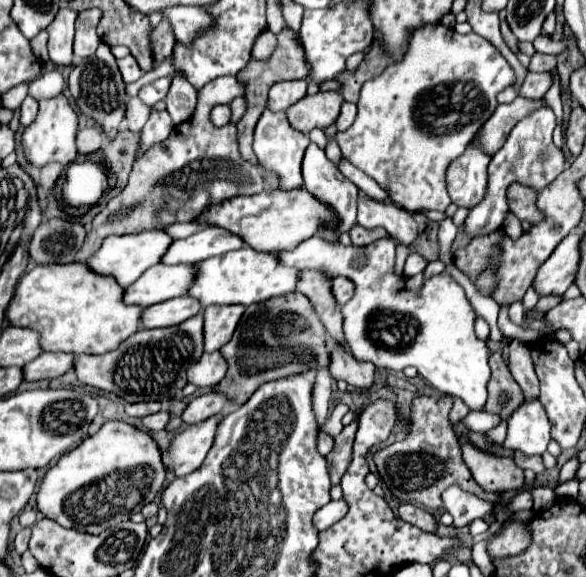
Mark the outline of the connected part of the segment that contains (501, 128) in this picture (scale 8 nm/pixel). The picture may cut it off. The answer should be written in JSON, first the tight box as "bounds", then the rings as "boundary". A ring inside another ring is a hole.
{"bounds":[477,97,547,155],"boundary":[[[517,97],[513,103],[509,105],[499,105],[495,109],[495,113],[489,117],[489,121],[481,127],[481,137],[477,141],[477,145],[487,151],[489,155],[495,155],[503,143],[509,137],[509,131],[527,115],[531,115],[535,109],[539,109],[539,105],[547,105],[545,99],[523,99]]]}

